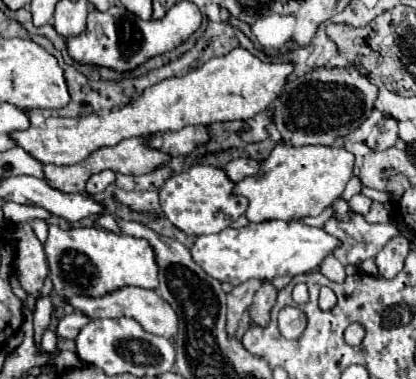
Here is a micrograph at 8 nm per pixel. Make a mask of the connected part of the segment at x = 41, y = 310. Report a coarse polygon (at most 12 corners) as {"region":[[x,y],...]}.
{"region":[[41,297],[33,311],[35,343],[51,323],[51,299]]}

